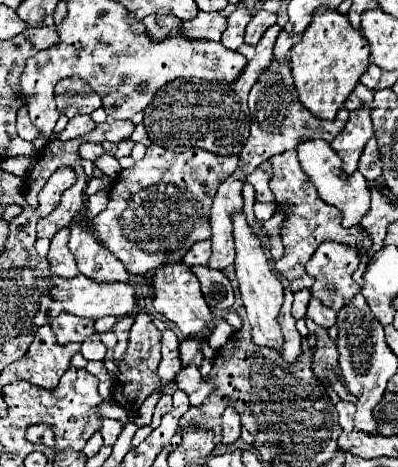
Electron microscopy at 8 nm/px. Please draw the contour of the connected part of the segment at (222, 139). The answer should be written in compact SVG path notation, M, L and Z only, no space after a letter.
M273 25L269 27L269 31L265 31L261 41L257 43L257 55L249 61L245 75L241 75L241 79L237 79L233 87L221 87L221 83L201 83L199 79L177 79L161 87L145 109L143 125L147 129L149 139L155 145L161 145L169 151L187 151L199 147L217 155L239 153L245 145L245 139L249 137L247 95L251 87L257 83L259 75L265 69L269 69L273 59L273 47L279 33L279 25Z

